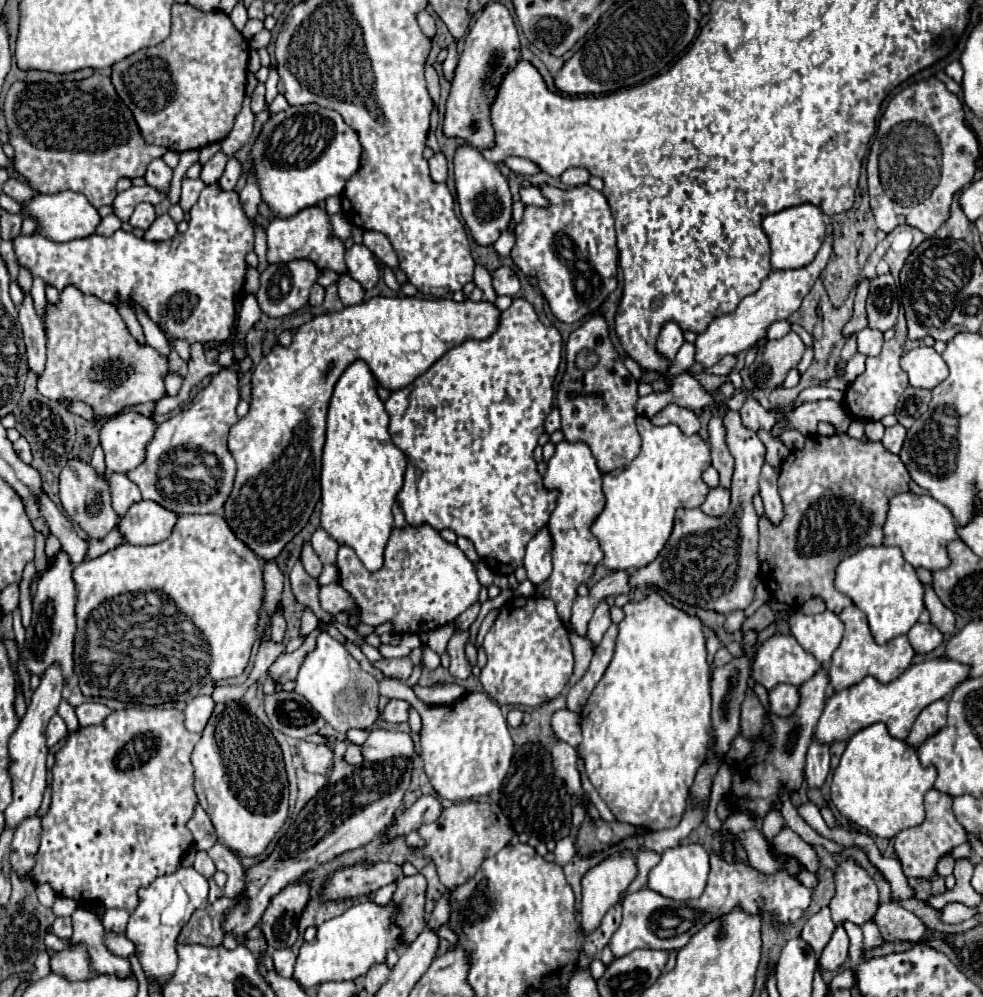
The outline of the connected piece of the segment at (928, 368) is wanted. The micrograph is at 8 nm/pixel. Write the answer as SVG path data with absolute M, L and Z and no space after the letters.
M927 346L913 348L903 354L901 368L909 374L909 384L915 388L935 388L949 374L945 360Z

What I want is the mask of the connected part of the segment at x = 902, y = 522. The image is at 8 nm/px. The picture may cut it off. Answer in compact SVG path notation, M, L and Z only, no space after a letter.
M899 494L889 502L887 522L883 526L887 546L897 546L903 552L903 558L913 568L927 568L929 572L943 570L951 564L947 554L947 544L957 538L955 518L947 506L943 506L933 496L917 496L917 494Z

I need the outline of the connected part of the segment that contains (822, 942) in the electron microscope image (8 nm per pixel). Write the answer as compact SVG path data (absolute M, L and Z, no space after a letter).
M821 908L817 914L813 914L807 924L803 926L801 938L815 950L815 954L819 956L823 952L823 948L827 946L831 934L835 930L835 922L831 920L829 908Z

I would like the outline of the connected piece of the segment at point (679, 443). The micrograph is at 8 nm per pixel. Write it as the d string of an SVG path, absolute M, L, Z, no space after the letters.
M637 416L637 430L643 438L641 452L629 466L603 476L607 504L591 524L605 554L601 564L609 570L643 568L653 562L671 534L675 510L701 506L709 492L701 474L711 466L711 454L699 434L685 436L675 424L655 426L645 416Z

